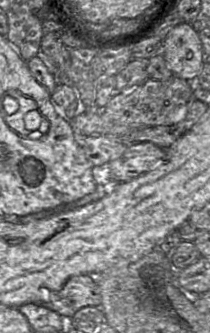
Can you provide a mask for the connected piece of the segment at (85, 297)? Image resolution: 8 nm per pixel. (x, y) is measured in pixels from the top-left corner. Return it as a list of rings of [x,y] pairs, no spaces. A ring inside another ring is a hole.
[[[89,275],[71,277],[44,305],[60,316],[72,317],[78,310],[87,306],[100,307],[102,301],[98,284]]]

